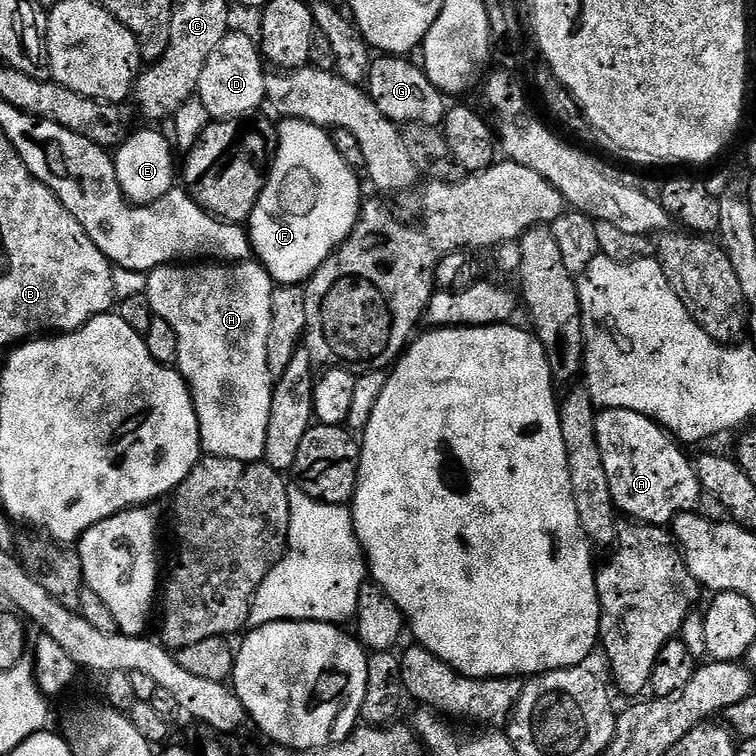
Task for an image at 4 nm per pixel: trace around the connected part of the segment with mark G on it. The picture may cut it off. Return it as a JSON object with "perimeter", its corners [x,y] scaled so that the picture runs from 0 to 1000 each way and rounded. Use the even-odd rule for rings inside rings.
{"perimeter":[[[503,71],[493,78],[487,89],[484,120],[487,128],[511,151],[511,156],[520,159],[525,167],[537,164],[562,164],[582,169],[586,165],[595,142],[587,123],[569,108],[560,89],[554,83],[544,85],[544,78],[529,71]]]}

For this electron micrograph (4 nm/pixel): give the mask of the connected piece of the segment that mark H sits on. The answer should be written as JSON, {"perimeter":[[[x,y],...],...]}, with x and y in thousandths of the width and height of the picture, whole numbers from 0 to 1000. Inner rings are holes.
{"perimeter":[[[229,347],[196,361],[198,405],[204,405],[204,415],[225,426],[230,442],[235,442],[231,485],[254,515],[265,563],[265,590],[274,602],[332,614],[349,607],[362,512],[352,468],[361,380],[358,362],[341,347],[249,347],[242,352]]]}

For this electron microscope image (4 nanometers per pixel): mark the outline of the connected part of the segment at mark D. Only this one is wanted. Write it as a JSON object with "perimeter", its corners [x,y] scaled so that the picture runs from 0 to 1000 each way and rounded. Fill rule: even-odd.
{"perimeter":[[[303,41],[302,46],[288,56],[283,71],[272,81],[267,103],[262,103],[259,127],[265,130],[282,160],[316,160],[317,153],[328,153],[344,142],[351,142],[352,128],[352,81],[345,70],[343,57],[323,42]]]}

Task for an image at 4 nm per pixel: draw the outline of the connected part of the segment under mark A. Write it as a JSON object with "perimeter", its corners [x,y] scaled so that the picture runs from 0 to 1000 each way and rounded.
{"perimeter":[[[800,540],[790,549],[788,573],[816,679],[827,677],[836,690],[884,696],[899,679],[917,676],[925,668],[929,647],[919,612],[861,550]]]}

